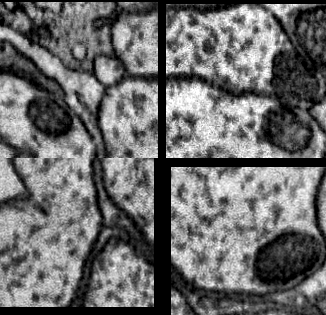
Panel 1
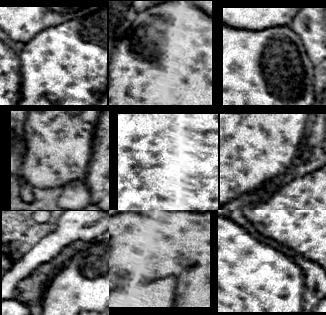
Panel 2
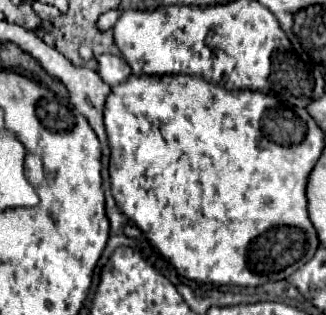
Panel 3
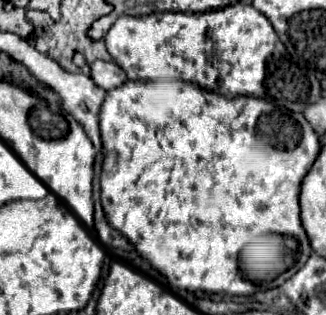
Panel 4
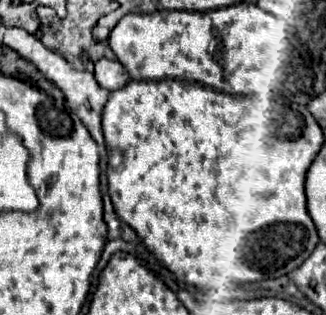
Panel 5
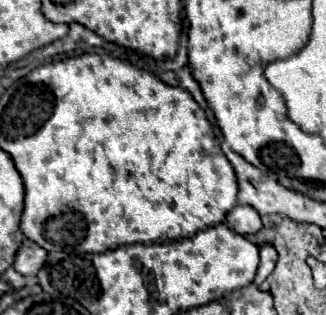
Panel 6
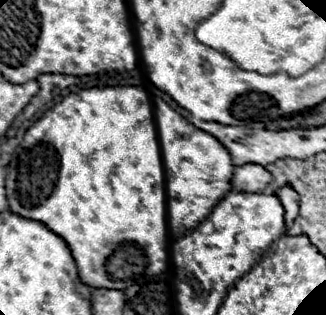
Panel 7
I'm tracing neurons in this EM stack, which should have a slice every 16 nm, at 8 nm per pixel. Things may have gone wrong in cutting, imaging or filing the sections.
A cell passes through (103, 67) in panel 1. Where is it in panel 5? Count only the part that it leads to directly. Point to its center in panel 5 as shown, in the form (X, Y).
(111, 74)

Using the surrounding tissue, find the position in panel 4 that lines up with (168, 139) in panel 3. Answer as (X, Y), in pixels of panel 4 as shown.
(163, 144)

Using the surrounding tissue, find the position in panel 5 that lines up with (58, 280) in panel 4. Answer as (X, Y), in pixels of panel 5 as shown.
(48, 294)

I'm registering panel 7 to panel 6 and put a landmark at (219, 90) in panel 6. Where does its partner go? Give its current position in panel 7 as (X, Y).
(164, 74)

